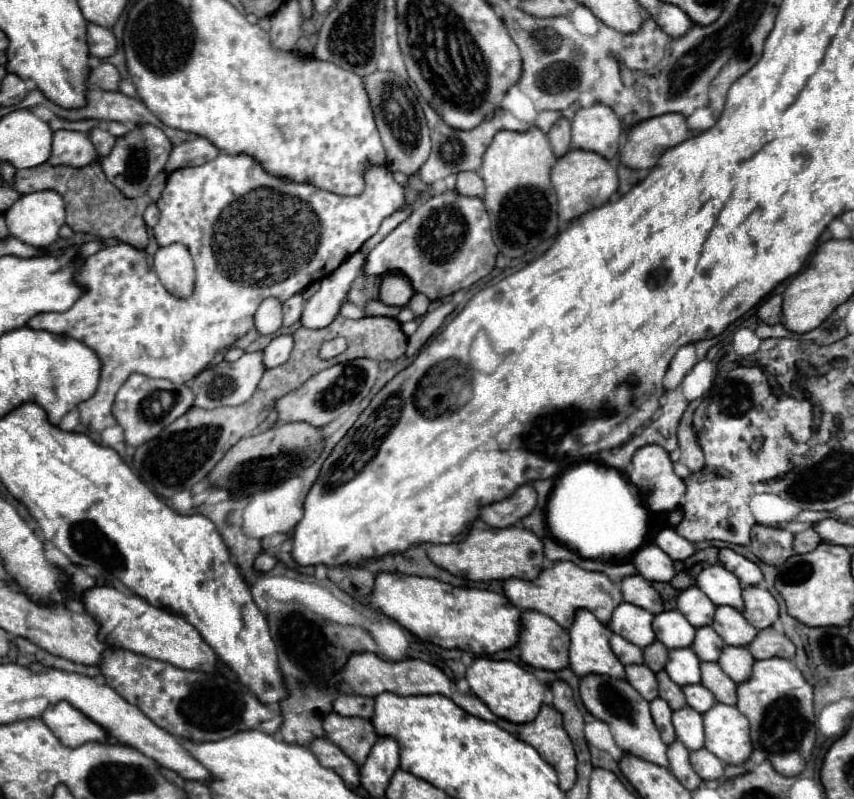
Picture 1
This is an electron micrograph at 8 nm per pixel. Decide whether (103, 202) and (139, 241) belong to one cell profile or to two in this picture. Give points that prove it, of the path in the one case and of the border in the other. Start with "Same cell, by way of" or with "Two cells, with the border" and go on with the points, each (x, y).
Same cell, by way of (123, 215)

